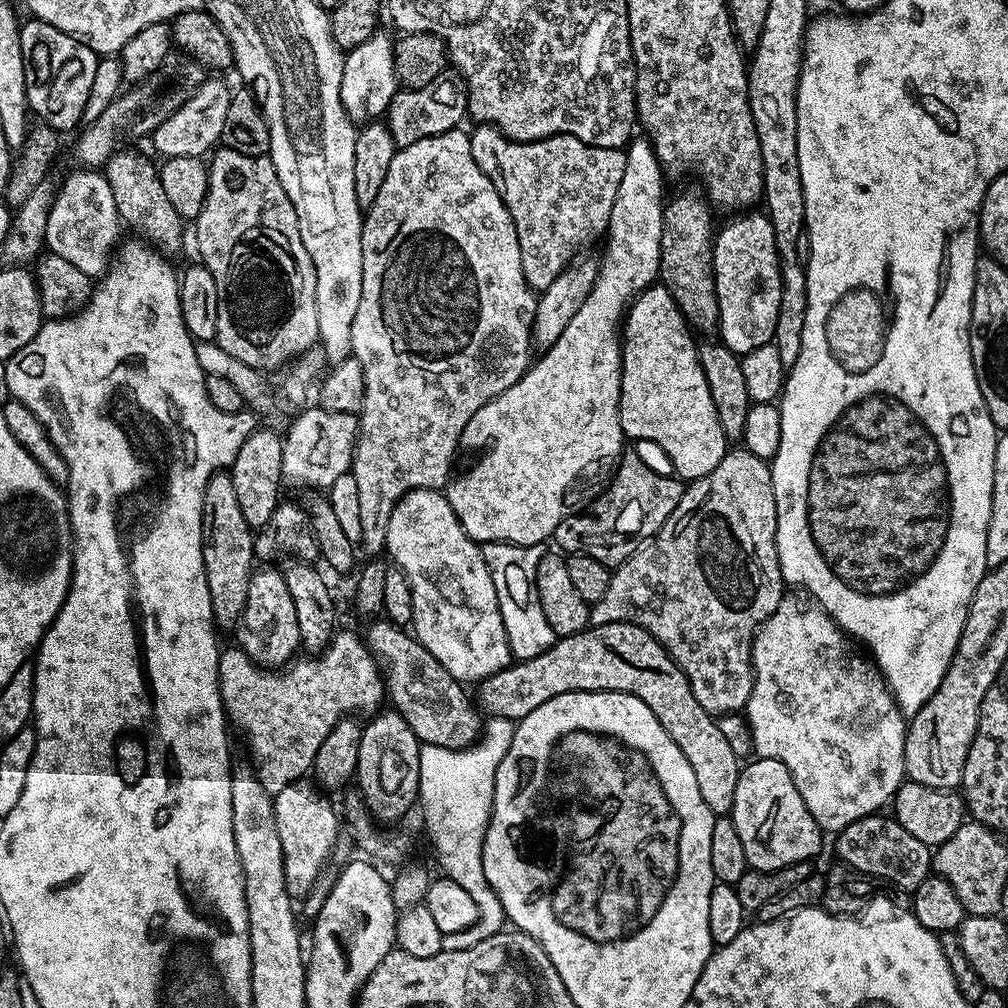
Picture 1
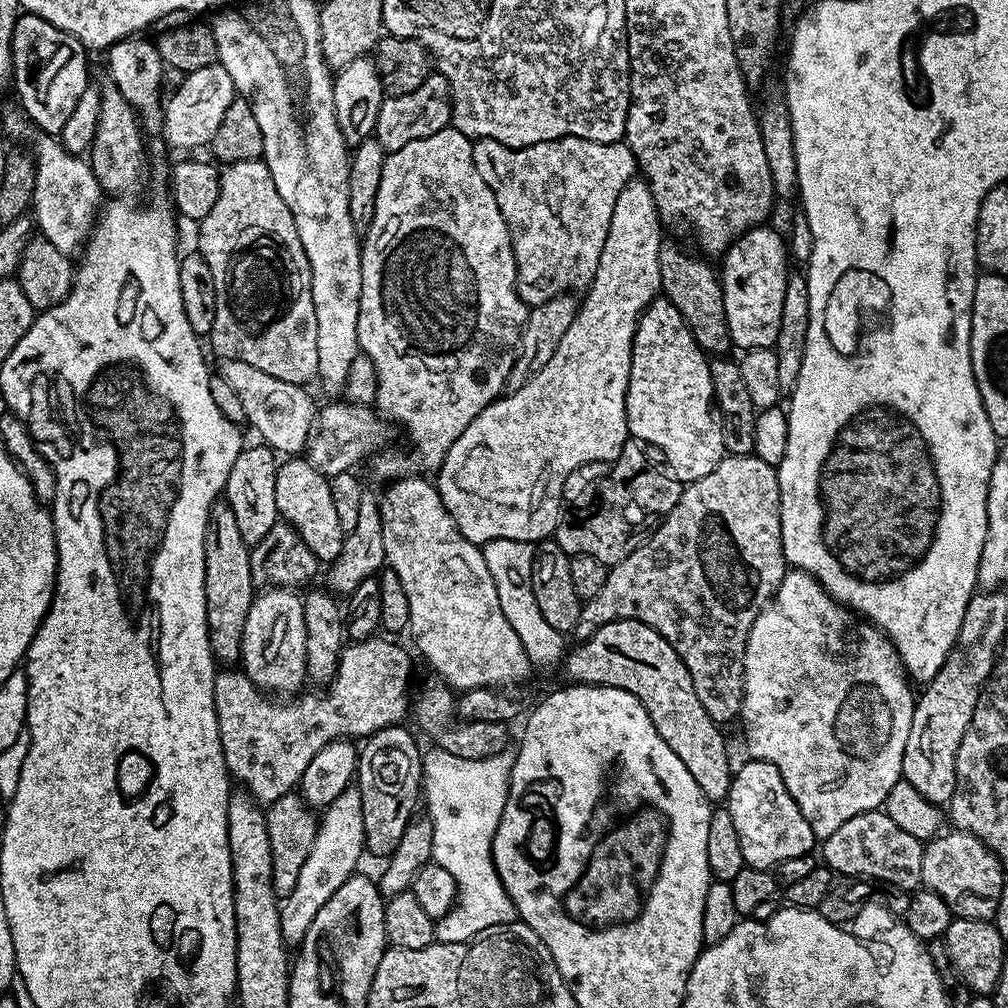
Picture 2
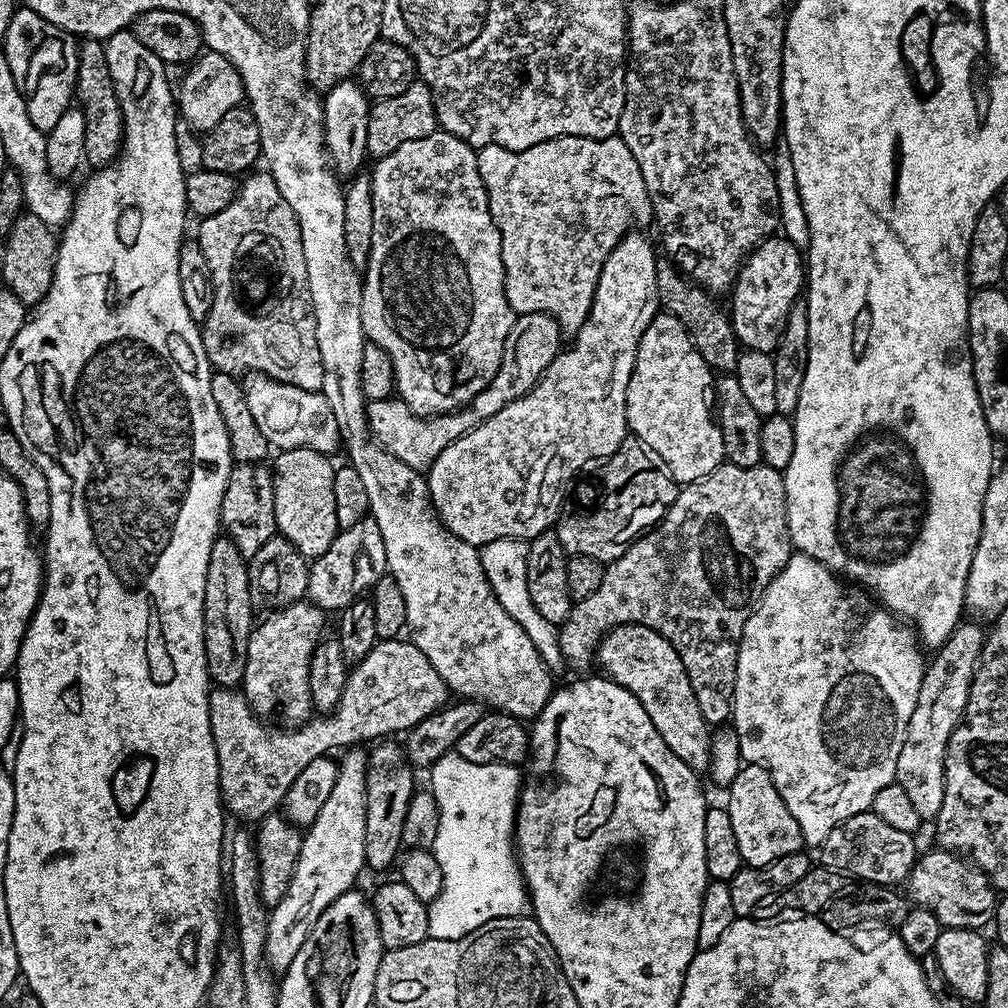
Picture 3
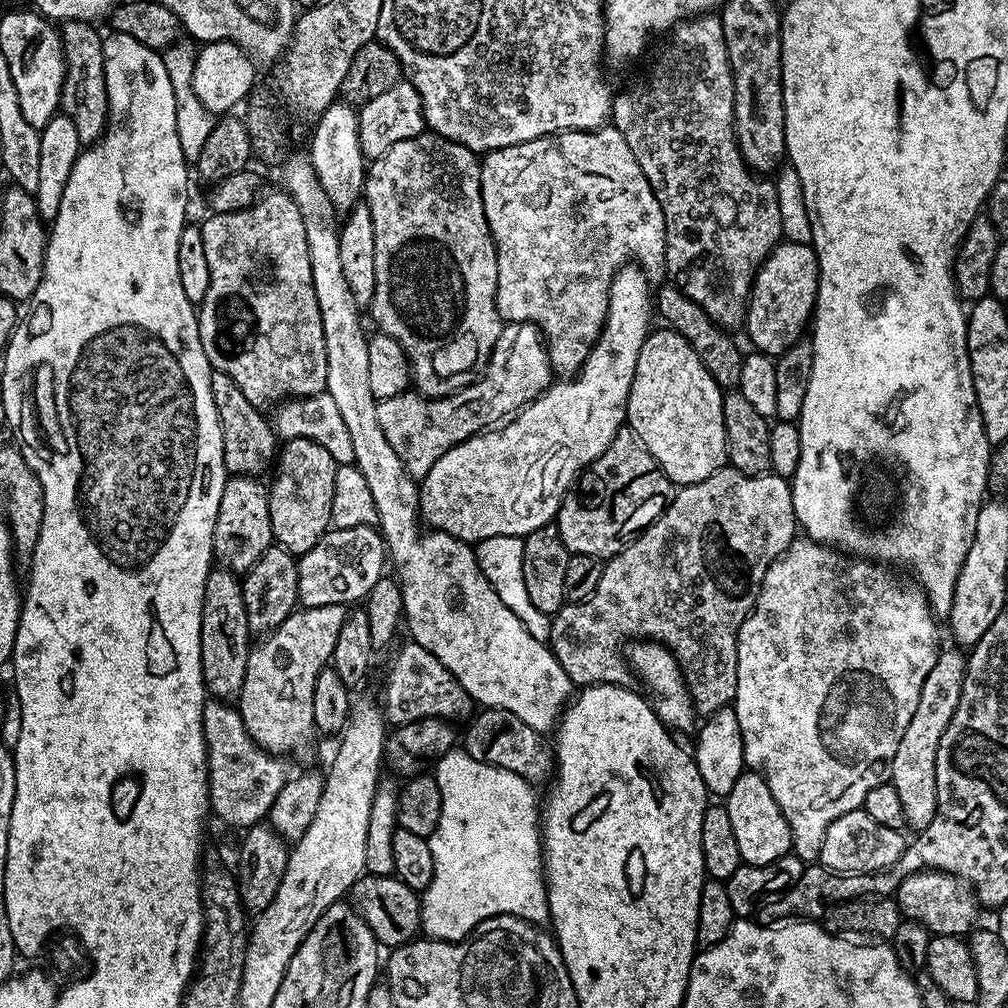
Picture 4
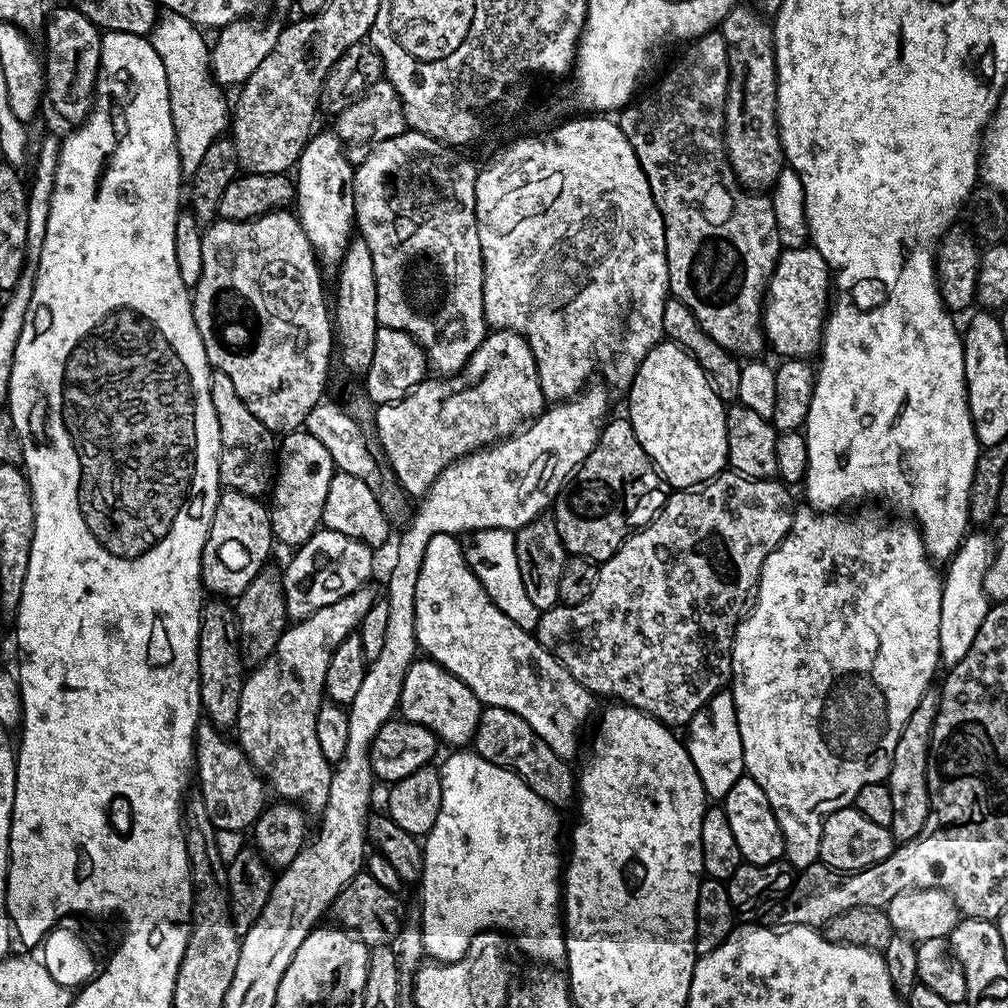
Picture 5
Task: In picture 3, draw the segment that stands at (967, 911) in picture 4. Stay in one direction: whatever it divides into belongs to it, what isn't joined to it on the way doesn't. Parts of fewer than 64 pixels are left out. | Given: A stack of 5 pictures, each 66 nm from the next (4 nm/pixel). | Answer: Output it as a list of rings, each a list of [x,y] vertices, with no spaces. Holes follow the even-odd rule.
[[[951,851],[928,852],[917,859],[906,881],[906,892],[919,907],[930,910],[941,928],[984,930],[993,923],[998,903],[997,889],[975,863]]]

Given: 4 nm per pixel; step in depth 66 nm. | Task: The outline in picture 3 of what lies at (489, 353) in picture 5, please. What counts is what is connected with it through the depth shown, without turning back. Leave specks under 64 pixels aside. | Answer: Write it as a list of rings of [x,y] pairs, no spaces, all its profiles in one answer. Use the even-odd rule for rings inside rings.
[[[525,312],[517,315],[512,323],[510,334],[506,338],[506,346],[502,354],[502,362],[498,366],[498,374],[490,382],[490,386],[483,388],[471,402],[454,412],[443,412],[440,416],[419,416],[406,406],[406,402],[399,398],[386,400],[369,400],[368,426],[373,437],[383,444],[389,452],[395,454],[399,460],[406,462],[406,466],[427,470],[442,454],[446,446],[454,443],[459,436],[472,428],[477,428],[483,420],[489,420],[498,410],[502,410],[510,402],[525,396],[529,390],[544,376],[544,372],[554,362],[554,358],[562,351],[562,333],[558,322],[546,312]]]

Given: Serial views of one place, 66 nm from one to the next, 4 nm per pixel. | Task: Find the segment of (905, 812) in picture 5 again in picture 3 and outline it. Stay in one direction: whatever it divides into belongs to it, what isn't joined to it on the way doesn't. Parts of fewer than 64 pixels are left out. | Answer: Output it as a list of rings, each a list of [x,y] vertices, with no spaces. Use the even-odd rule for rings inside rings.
[[[961,622],[950,634],[946,643],[935,649],[936,656],[927,661],[922,678],[922,690],[918,690],[918,702],[914,706],[914,714],[910,714],[910,726],[906,730],[906,742],[902,742],[902,754],[898,754],[898,770],[896,771],[895,783],[906,790],[914,810],[918,810],[921,821],[935,821],[936,816],[942,810],[942,802],[946,794],[946,778],[944,777],[944,759],[946,758],[946,746],[950,734],[960,725],[960,719],[964,717],[966,702],[970,698],[970,686],[980,664],[980,655],[986,635],[985,629],[979,623],[967,624]]]

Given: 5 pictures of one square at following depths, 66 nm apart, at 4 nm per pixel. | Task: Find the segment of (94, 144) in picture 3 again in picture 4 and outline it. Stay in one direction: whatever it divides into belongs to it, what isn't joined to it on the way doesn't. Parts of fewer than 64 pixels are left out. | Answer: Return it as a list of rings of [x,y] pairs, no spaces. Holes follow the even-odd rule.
[[[66,20],[59,25],[60,41],[64,47],[64,81],[60,95],[60,112],[68,116],[78,129],[81,145],[96,143],[108,127],[108,95],[104,77],[105,37],[95,23],[87,20]]]

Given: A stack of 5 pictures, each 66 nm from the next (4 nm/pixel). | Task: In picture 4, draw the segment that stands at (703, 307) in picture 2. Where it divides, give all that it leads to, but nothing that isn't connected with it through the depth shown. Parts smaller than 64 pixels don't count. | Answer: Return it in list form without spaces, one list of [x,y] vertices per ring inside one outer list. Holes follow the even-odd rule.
[[[664,282],[659,288],[660,293],[655,293],[654,296],[654,308],[659,319],[661,316],[664,319],[661,321],[667,327],[673,328],[678,334],[682,334],[682,338],[686,338],[686,342],[690,342],[694,354],[702,358],[702,366],[710,370],[710,378],[714,378],[716,385],[722,390],[739,389],[745,353],[740,352],[739,346],[732,341],[733,335],[712,321],[706,310],[702,310],[702,306],[698,306],[698,302],[691,300],[681,288],[676,287],[675,283]]]

